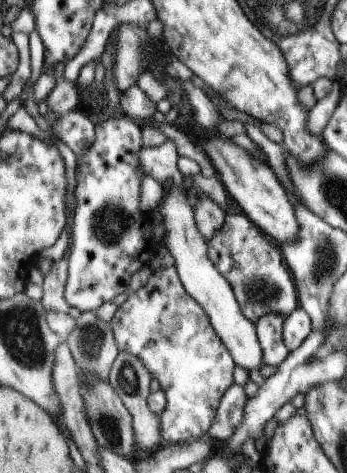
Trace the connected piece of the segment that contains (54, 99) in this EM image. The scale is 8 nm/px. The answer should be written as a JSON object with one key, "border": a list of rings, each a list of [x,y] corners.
{"border":[[[57,72],[57,86],[46,100],[48,107],[57,114],[57,117],[69,116],[71,112],[78,110],[81,100],[80,86],[77,82],[71,82],[65,78],[64,72]]]}

